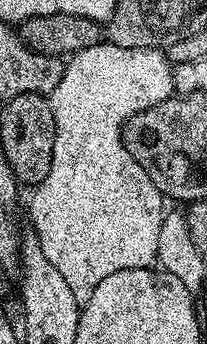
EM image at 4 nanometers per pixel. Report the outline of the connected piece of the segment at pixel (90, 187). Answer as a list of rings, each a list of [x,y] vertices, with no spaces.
[[[98,42],[87,50],[76,53],[65,64],[65,73],[59,86],[55,86],[55,90],[48,93],[47,99],[55,118],[55,150],[51,154],[51,170],[47,170],[47,178],[43,178],[43,182],[39,182],[32,189],[33,197],[29,200],[29,220],[33,223],[30,224],[31,230],[39,238],[39,246],[43,246],[43,254],[47,254],[47,262],[51,262],[51,266],[55,266],[55,270],[59,270],[59,274],[63,274],[67,286],[71,286],[71,294],[75,294],[77,303],[80,305],[85,304],[87,298],[91,298],[95,286],[99,286],[99,282],[103,282],[103,278],[107,278],[107,274],[115,274],[119,270],[128,268],[153,268],[158,263],[159,232],[167,213],[166,201],[155,186],[155,182],[151,182],[151,178],[147,178],[147,170],[143,170],[143,166],[139,166],[139,162],[135,162],[135,158],[131,158],[125,140],[121,137],[121,130],[135,113],[147,110],[174,95],[174,65],[169,64],[165,55],[164,51],[156,48],[120,48],[108,42]]]

